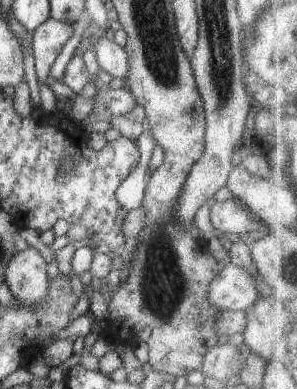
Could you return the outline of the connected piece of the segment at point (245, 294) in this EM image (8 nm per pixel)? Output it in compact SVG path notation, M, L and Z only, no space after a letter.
M224 265L209 283L207 301L218 311L243 311L259 299L255 277L242 267Z

